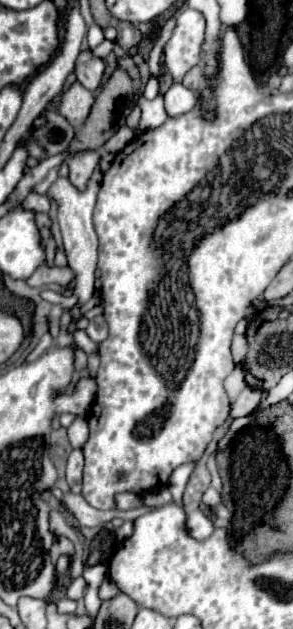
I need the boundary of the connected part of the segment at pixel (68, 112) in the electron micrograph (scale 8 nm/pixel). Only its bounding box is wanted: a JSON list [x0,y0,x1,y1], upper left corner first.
[59,82,93,128]

